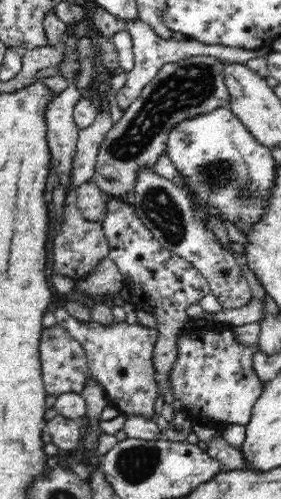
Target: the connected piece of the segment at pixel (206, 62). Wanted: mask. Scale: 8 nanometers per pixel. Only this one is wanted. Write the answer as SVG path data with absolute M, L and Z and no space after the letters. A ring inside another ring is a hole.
M195 56L182 59L175 63L166 63L158 75L142 90L137 99L123 111L121 118L113 123L108 130L97 156L95 164L95 178L92 182L96 183L103 192L110 196L125 198L126 192L134 191L134 182L138 174L138 166L154 166L158 156L166 152L168 134L179 122L188 118L194 118L201 114L208 114L216 108L229 108L230 95L224 83L224 65L220 59L210 56ZM112 166L118 172L117 178L106 178L101 174L101 168Z

